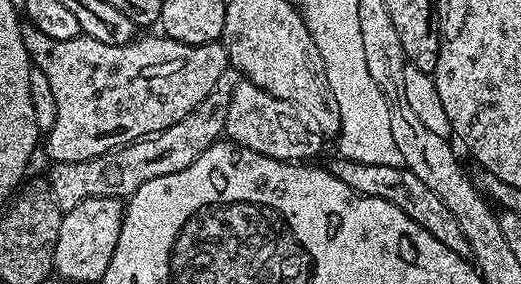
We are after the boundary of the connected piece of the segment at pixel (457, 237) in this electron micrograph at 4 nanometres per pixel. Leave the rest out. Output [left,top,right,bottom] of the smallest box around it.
[329,157,469,257]

